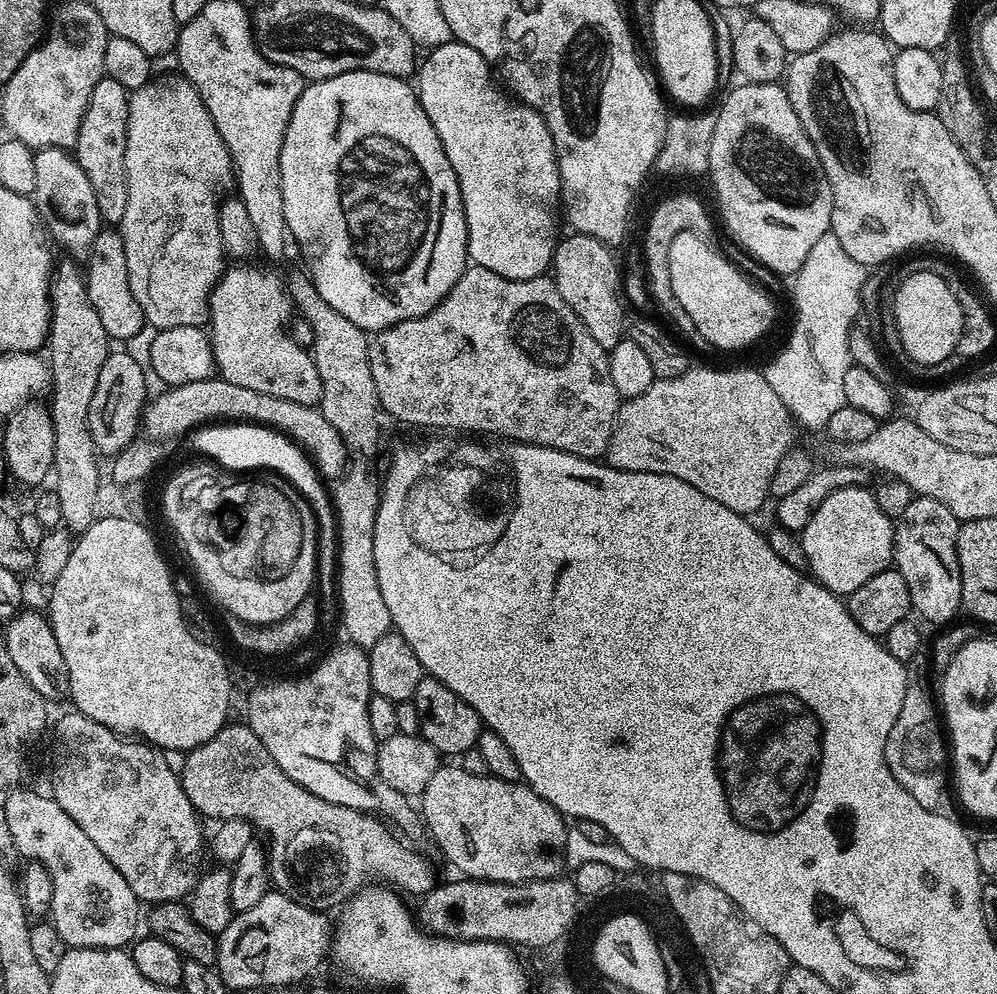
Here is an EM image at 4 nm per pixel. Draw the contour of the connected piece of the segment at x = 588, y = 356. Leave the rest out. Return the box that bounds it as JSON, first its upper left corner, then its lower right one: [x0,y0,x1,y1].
[368,264,622,460]

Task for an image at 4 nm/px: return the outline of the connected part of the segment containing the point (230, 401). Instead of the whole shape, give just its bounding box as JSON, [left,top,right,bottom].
[142,378,346,478]

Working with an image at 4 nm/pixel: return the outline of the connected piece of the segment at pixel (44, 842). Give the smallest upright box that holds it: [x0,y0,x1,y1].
[2,786,142,949]

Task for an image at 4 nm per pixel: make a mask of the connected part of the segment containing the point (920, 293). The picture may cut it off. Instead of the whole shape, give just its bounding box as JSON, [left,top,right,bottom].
[892,272,962,366]

